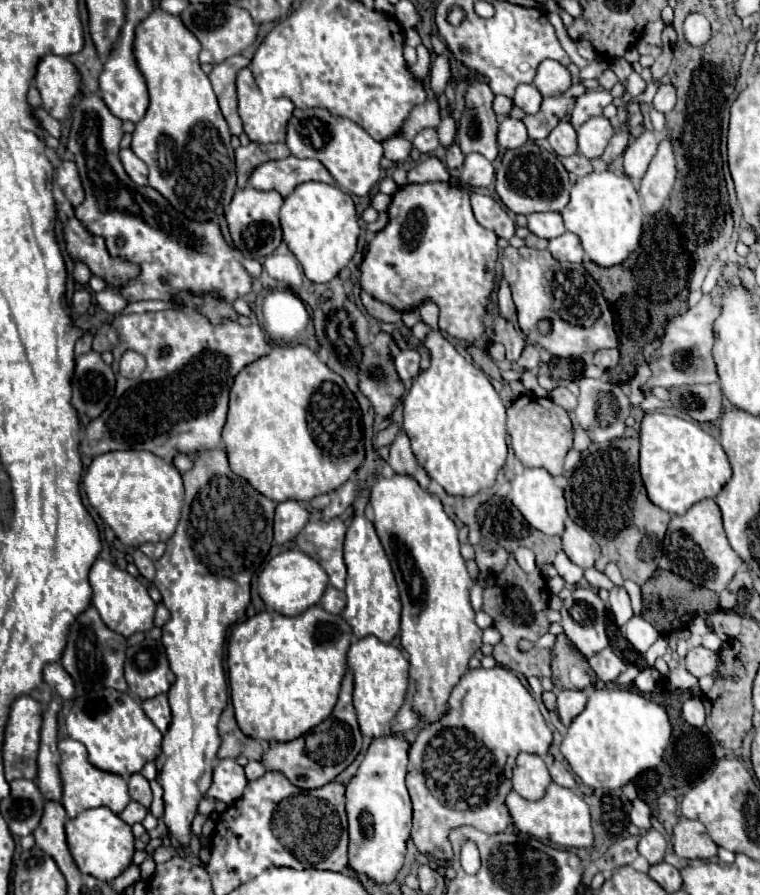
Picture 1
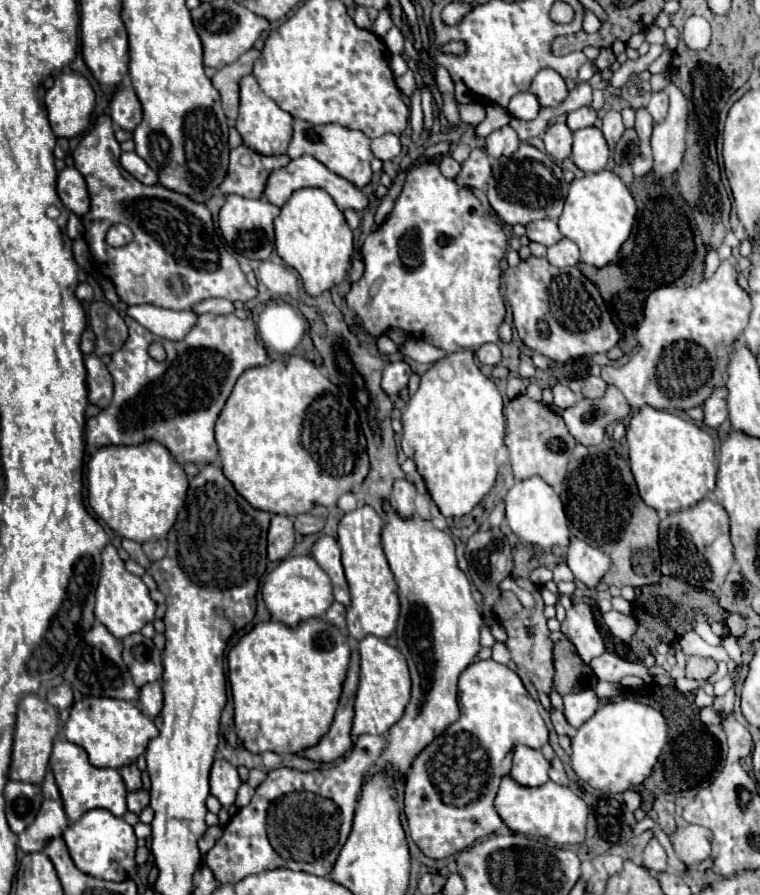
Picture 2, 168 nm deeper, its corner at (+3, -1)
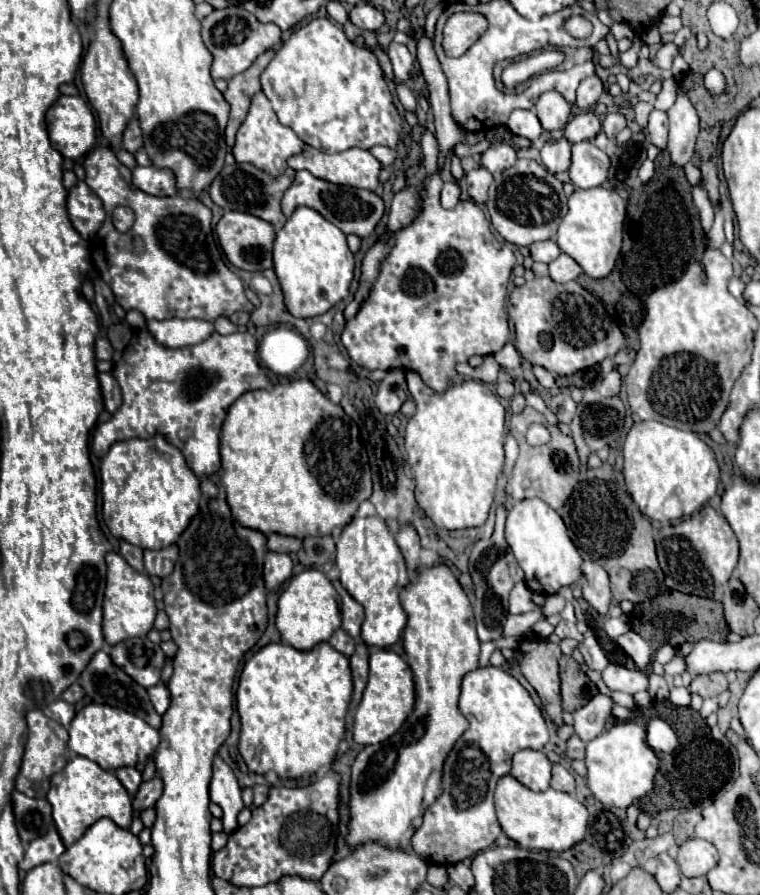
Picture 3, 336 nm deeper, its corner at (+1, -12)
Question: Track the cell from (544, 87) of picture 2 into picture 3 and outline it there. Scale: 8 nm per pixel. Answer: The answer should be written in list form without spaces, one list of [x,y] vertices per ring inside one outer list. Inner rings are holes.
[[[545,92],[535,104],[535,114],[545,130],[563,130],[569,120],[571,106],[559,92]]]

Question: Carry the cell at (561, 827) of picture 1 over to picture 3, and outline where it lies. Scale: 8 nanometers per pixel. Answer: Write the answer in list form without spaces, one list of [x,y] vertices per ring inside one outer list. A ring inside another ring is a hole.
[[[511,774],[503,776],[497,782],[495,810],[505,836],[515,840],[521,848],[529,850],[563,852],[581,842],[587,832],[587,808],[581,802],[577,802],[567,792],[559,792],[553,788],[533,792],[519,780],[515,780]]]

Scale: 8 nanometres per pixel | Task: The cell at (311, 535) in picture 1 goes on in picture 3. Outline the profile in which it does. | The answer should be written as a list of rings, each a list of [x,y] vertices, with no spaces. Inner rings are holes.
[[[335,580],[333,586],[335,586],[335,590],[339,592],[341,602],[343,602],[343,606],[341,606],[341,612],[343,612],[343,626],[341,626],[341,628],[345,628],[345,632],[349,632],[349,636],[359,638],[359,634],[361,634],[361,624],[363,624],[363,620],[365,620],[363,606],[361,606],[357,600],[353,600],[353,598],[349,596],[349,592],[341,586],[339,580]]]

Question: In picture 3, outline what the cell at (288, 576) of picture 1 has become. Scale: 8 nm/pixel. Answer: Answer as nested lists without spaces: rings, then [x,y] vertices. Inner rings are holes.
[[[303,570],[293,576],[283,594],[279,596],[277,610],[277,630],[281,632],[281,642],[289,644],[297,650],[311,650],[313,646],[327,642],[329,636],[341,626],[341,610],[339,610],[339,594],[333,588],[331,580],[321,570]]]

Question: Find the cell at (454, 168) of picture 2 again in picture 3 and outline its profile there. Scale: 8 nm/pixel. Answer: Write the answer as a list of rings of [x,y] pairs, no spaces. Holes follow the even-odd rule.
[[[447,182],[443,184],[443,190],[441,190],[441,206],[443,208],[455,208],[457,202],[459,202],[459,186],[457,182]]]

